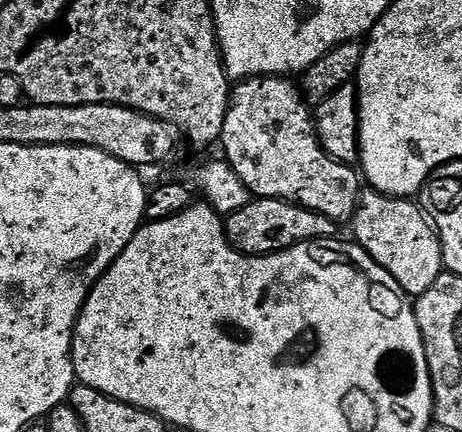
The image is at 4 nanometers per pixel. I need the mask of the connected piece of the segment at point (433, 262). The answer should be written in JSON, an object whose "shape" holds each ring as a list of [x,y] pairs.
{"shape":[[[368,188],[361,193],[356,203],[356,214],[351,220],[350,229],[353,230],[354,241],[361,246],[368,255],[399,284],[400,289],[408,296],[425,294],[438,280],[438,276],[445,273],[442,260],[440,237],[431,222],[428,221],[423,209],[415,201],[406,198],[391,198],[389,194],[379,194],[377,190]]]}

